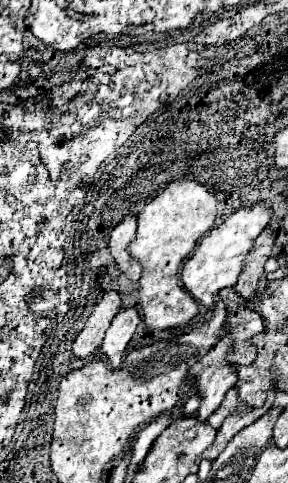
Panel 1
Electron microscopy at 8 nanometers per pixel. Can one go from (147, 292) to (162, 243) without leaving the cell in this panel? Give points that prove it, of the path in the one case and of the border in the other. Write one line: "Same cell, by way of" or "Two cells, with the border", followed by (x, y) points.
Same cell, by way of (158, 268)

